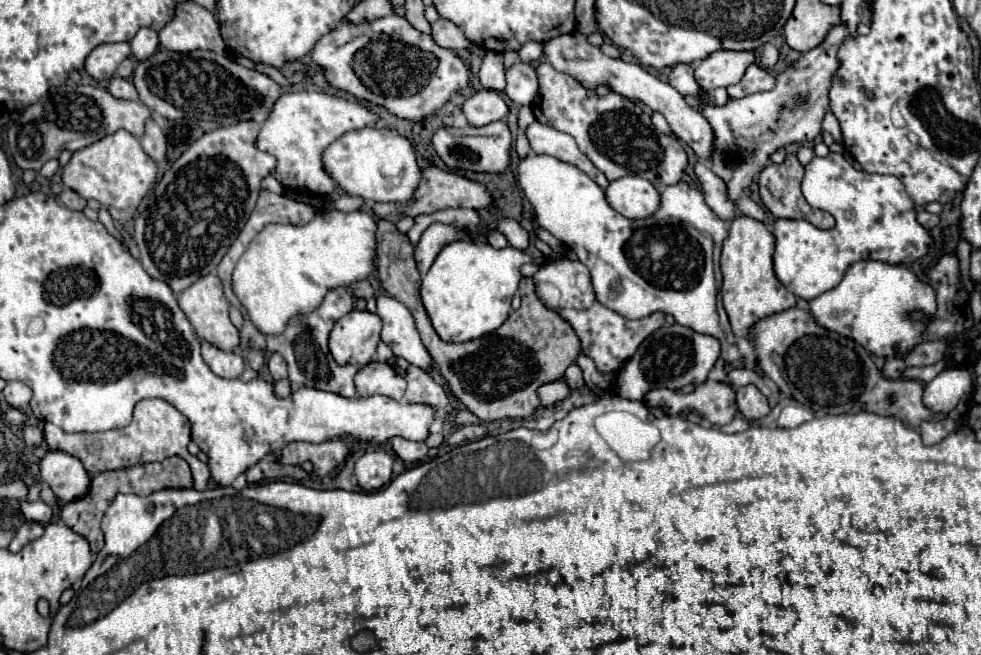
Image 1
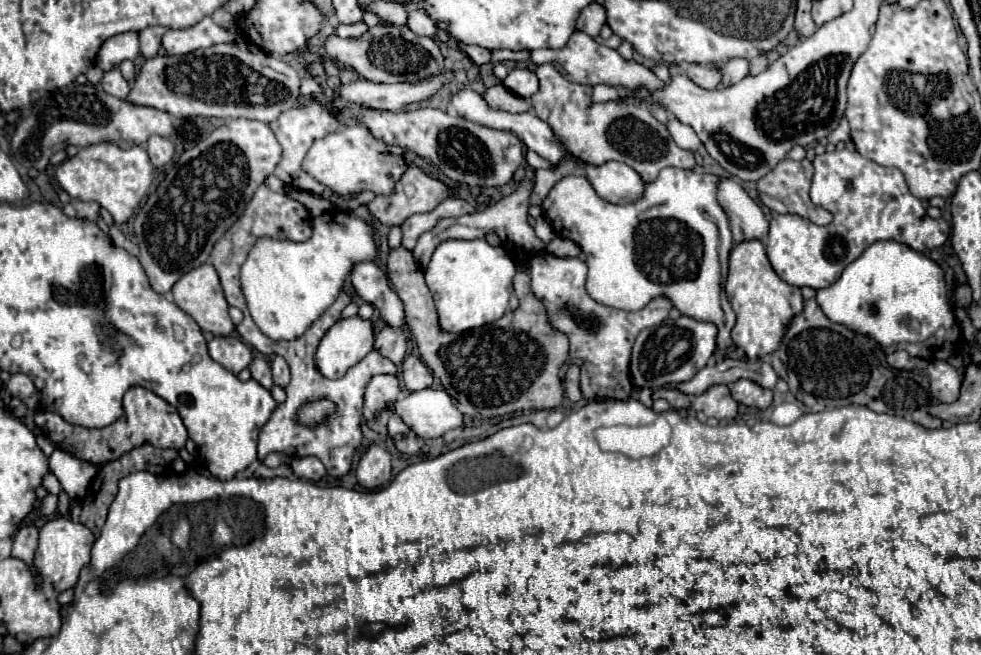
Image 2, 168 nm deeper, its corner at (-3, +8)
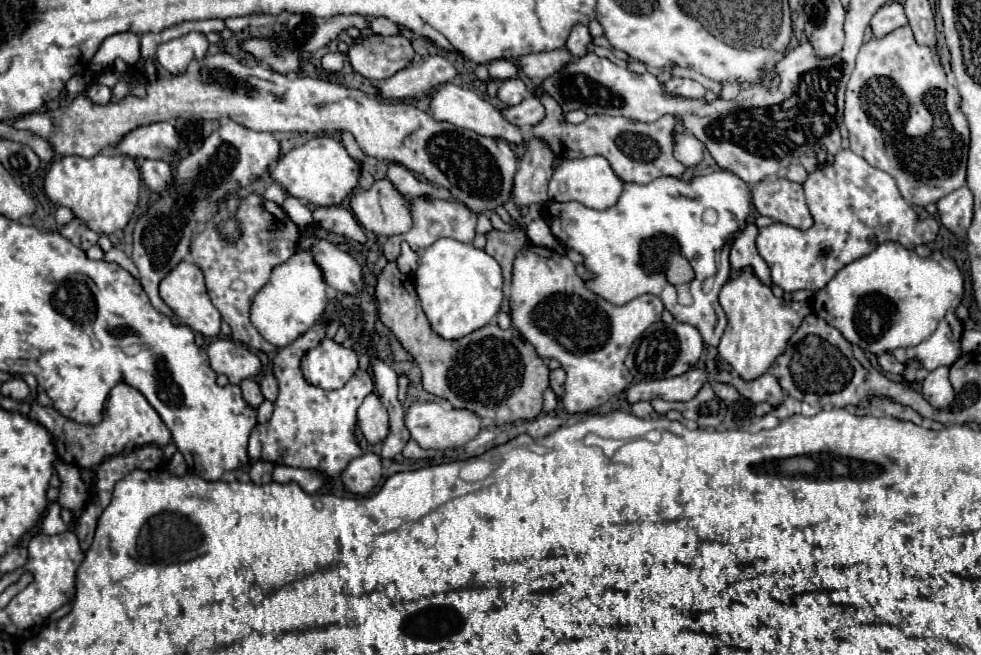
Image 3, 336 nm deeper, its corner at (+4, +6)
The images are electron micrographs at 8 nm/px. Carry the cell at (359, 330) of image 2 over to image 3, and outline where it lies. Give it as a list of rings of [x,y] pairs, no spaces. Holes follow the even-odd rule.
[[[324,338],[302,358],[300,368],[308,384],[338,390],[358,370],[358,354],[352,348],[342,348],[334,340]]]

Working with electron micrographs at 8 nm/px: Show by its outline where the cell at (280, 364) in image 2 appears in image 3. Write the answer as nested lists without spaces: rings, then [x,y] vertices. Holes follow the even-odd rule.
[[[272,374],[264,376],[264,378],[262,378],[262,382],[260,382],[260,390],[262,390],[262,394],[264,394],[264,398],[266,398],[266,400],[274,402],[274,400],[276,400],[276,396],[278,396],[278,382],[276,382],[276,378],[274,378]]]

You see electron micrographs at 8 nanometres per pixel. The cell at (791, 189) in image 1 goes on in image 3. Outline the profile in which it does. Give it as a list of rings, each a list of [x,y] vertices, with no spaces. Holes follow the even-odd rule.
[[[786,178],[760,182],[752,188],[752,200],[758,214],[768,216],[774,222],[788,224],[798,230],[808,230],[814,224],[804,200],[802,186]]]

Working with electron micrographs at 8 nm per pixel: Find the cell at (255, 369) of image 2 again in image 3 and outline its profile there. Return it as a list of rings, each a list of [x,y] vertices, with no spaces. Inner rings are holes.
[[[244,380],[240,384],[242,388],[242,396],[244,396],[244,402],[250,406],[250,408],[258,408],[262,402],[264,402],[264,396],[260,394],[260,386],[254,382],[254,380]]]

